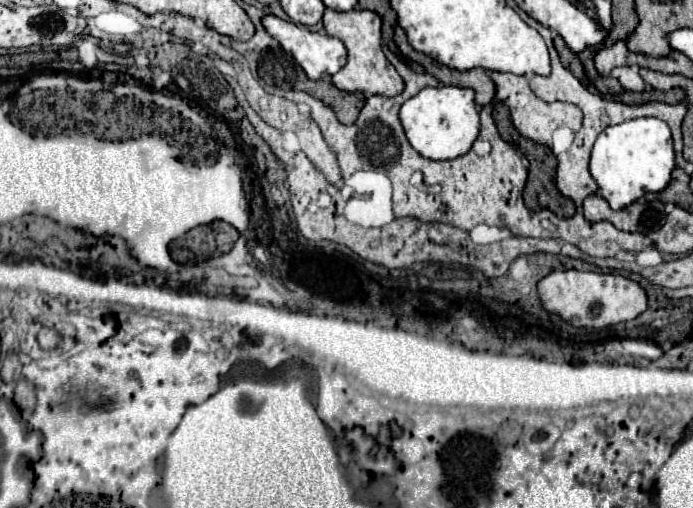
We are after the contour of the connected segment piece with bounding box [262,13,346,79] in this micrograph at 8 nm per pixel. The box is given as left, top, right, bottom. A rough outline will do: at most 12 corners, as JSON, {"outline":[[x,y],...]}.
{"outline":[[272,13],[262,25],[310,79],[346,63],[336,37],[302,29]]}

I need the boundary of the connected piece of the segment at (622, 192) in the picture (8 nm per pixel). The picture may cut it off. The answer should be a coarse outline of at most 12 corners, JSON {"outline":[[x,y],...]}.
{"outline":[[658,117],[606,127],[590,157],[612,209],[662,191],[674,167]]}

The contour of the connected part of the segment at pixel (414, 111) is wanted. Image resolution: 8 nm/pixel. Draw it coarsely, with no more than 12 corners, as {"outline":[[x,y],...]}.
{"outline":[[424,87],[400,107],[410,145],[434,161],[470,151],[474,91]]}

